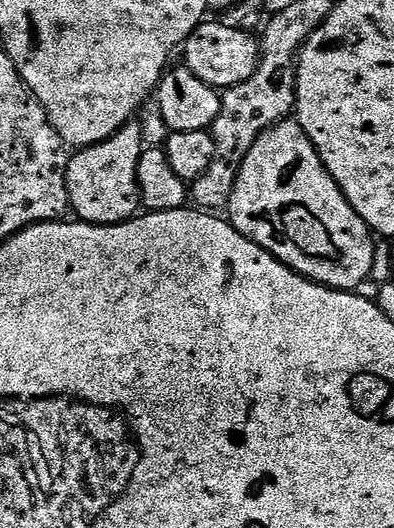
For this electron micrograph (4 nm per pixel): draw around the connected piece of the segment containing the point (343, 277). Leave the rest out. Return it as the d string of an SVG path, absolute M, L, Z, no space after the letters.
M297 118L268 128L252 145L236 177L229 211L228 221L241 235L313 283L354 291L370 278L375 236L328 173Z

